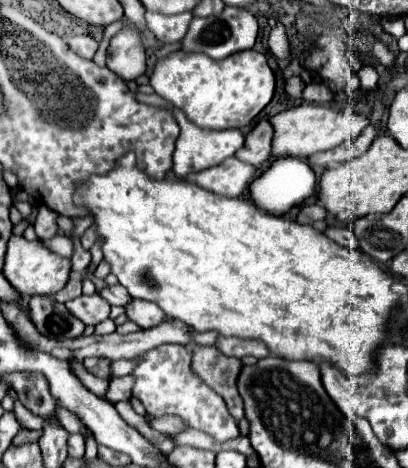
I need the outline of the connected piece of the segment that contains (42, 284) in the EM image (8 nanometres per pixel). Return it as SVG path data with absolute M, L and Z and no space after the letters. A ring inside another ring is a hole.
M12 236L10 242L8 242L6 260L4 260L4 276L16 288L16 292L22 294L22 296L38 296L38 294L52 296L58 290L62 290L64 284L68 282L70 260L60 258L58 254L44 248L40 240L30 242L22 236Z

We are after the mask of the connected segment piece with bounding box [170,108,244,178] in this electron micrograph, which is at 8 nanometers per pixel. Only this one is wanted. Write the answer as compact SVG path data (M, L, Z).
M172 108L170 110L180 126L180 136L176 140L176 150L174 150L174 156L172 156L172 170L178 178L186 178L188 174L192 172L200 172L200 170L206 170L206 168L212 168L212 166L218 166L222 164L226 158L234 156L236 150L240 150L244 146L244 136L240 130L228 130L228 132L204 132L200 128L194 128L194 124L184 116L184 112L180 112L178 108Z

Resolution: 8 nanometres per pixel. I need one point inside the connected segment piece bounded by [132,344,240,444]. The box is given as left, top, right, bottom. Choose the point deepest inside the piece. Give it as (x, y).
(163, 382)

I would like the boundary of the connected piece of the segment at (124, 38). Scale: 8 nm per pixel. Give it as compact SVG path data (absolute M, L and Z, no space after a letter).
M126 24L122 30L110 38L106 66L112 68L122 80L136 80L146 70L146 56L140 32Z

